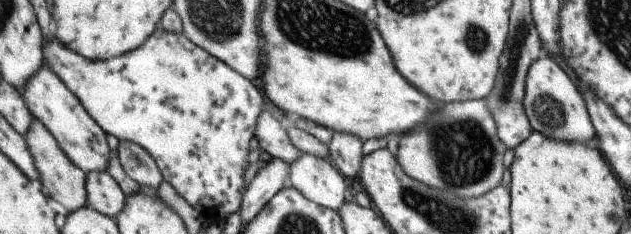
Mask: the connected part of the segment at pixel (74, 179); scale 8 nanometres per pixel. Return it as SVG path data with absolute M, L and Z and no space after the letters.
M36 116L30 130L25 134L30 152L35 160L36 168L40 171L41 181L46 193L62 204L69 213L76 212L88 204L88 190L86 190L86 171L80 168L61 147L55 134Z

